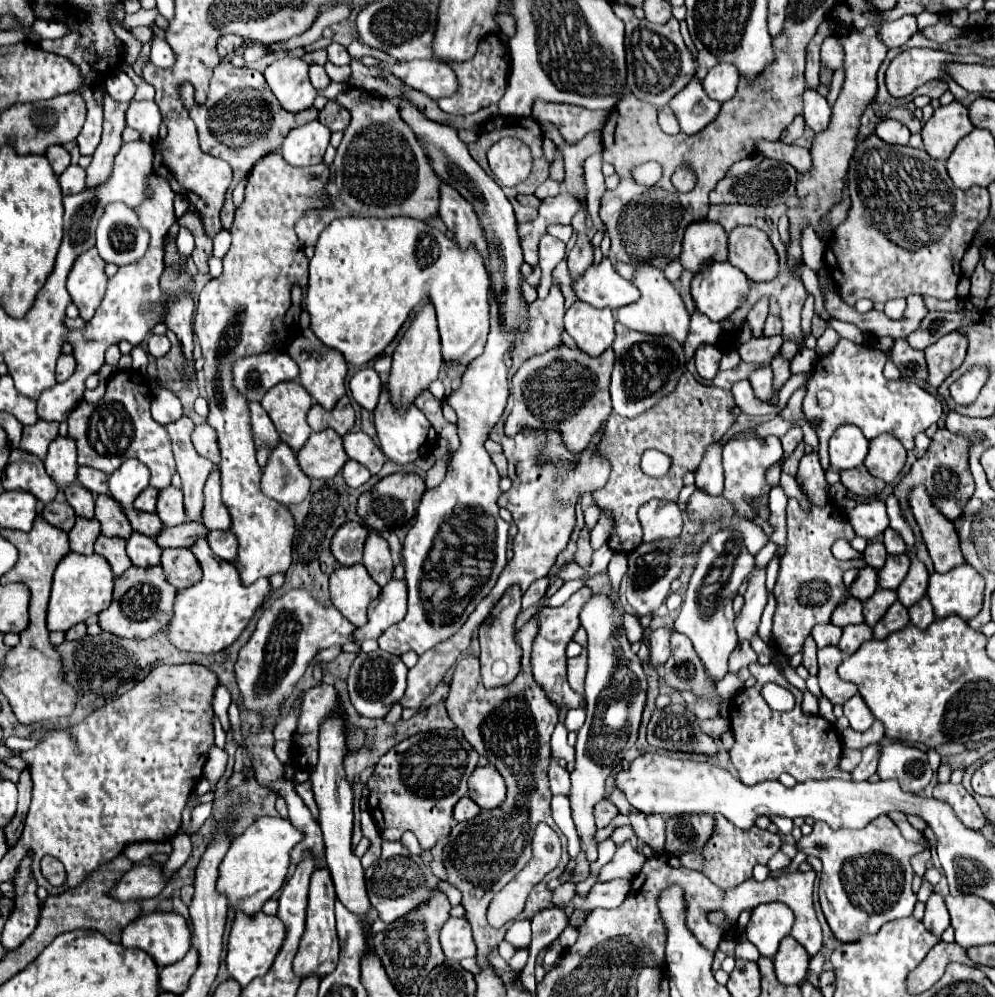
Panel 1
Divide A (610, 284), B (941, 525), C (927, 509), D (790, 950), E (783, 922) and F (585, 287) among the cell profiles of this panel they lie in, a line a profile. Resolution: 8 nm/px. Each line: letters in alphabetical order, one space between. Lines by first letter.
A F
B C
D
E

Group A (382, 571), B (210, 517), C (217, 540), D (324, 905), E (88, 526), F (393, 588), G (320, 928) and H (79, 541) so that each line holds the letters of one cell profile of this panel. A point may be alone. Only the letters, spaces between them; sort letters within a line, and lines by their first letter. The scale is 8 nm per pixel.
A
B
C
D G
E H
F

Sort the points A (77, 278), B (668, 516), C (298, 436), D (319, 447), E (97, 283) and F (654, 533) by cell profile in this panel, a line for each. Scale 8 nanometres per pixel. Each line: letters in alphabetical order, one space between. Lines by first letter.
A E
B F
C
D

